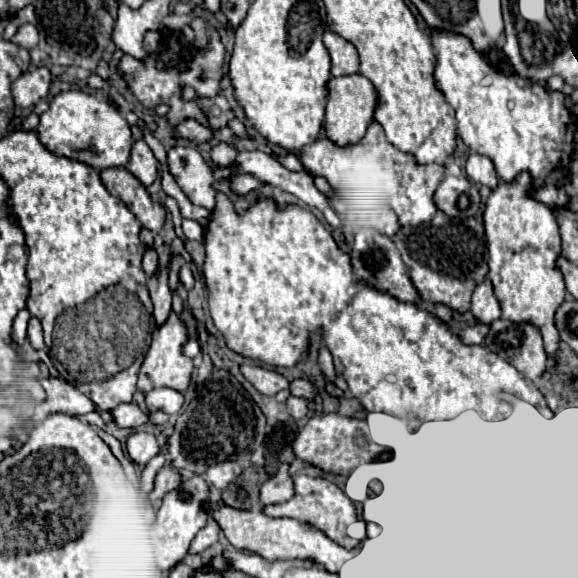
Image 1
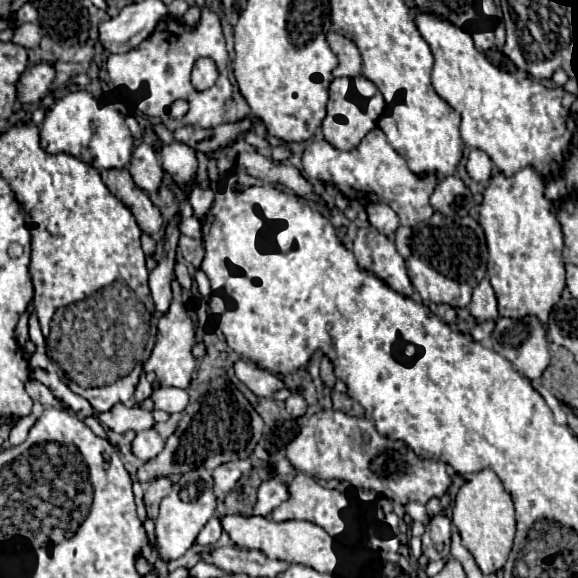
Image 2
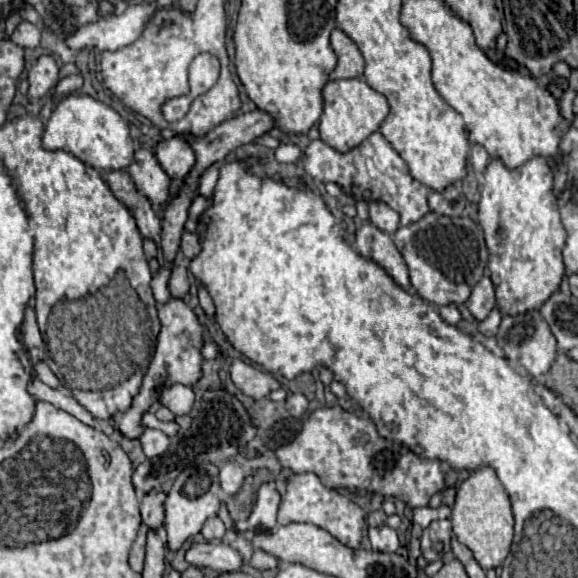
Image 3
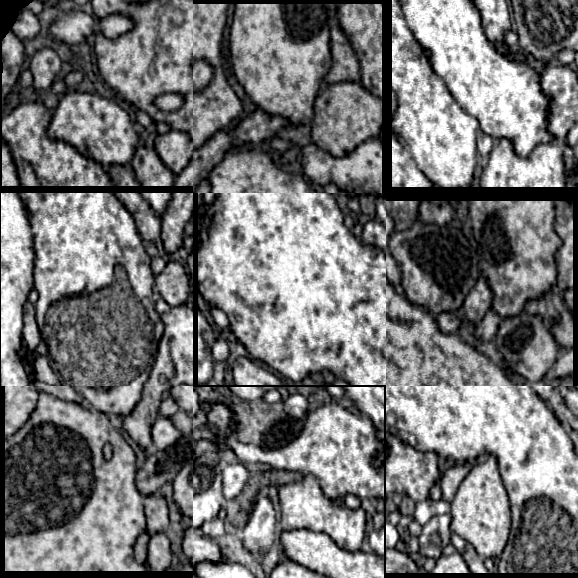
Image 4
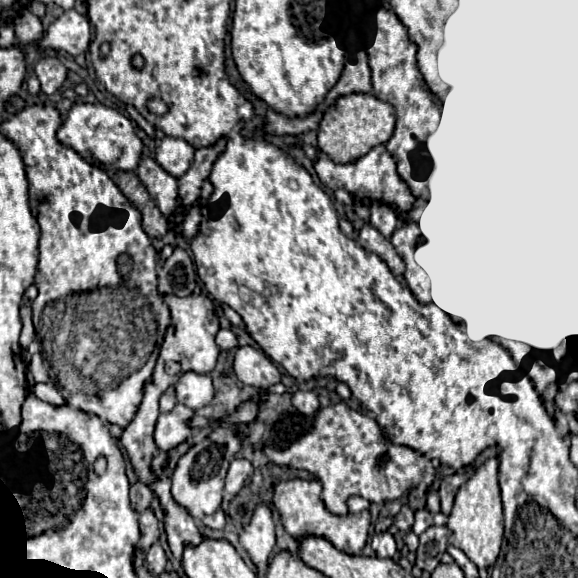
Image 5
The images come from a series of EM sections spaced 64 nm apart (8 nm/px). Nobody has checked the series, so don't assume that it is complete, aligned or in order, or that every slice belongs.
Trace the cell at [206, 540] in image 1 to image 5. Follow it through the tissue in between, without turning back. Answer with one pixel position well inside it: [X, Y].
[217, 522]

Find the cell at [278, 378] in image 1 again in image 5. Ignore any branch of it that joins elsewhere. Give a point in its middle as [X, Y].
[253, 368]

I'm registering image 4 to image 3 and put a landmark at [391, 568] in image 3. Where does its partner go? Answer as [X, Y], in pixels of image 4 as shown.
[390, 562]

